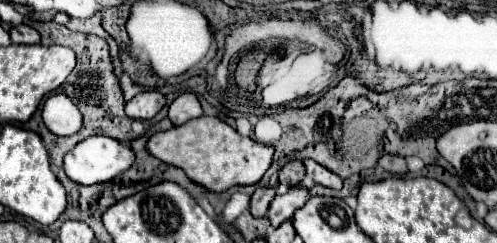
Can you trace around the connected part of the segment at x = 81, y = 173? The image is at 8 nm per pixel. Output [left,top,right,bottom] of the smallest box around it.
[64,136,134,184]

